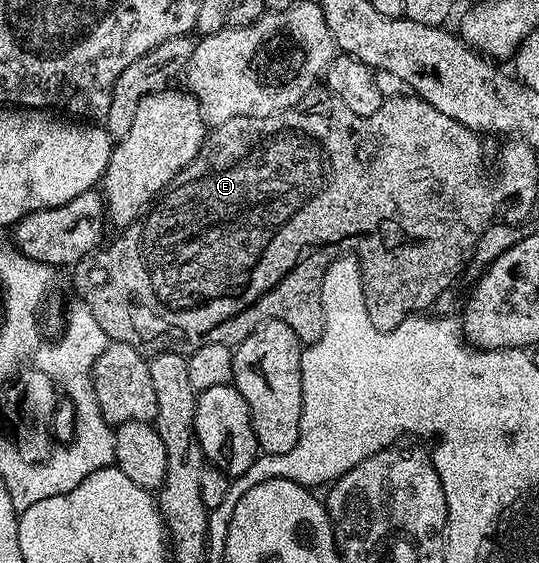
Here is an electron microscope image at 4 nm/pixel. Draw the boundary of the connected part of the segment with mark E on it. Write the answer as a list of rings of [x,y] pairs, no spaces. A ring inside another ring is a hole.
[[[313,91],[303,97],[294,107],[269,117],[239,117],[230,119],[230,123],[215,126],[205,136],[204,146],[198,155],[189,163],[181,173],[172,180],[160,196],[152,202],[150,208],[139,219],[132,222],[123,230],[120,239],[113,245],[105,244],[99,251],[87,256],[75,266],[76,285],[80,288],[79,296],[94,311],[94,319],[98,319],[98,327],[108,336],[109,342],[121,341],[127,345],[135,345],[141,350],[152,351],[184,351],[193,344],[194,339],[200,339],[206,331],[218,326],[224,320],[238,315],[250,307],[260,296],[266,295],[271,288],[279,283],[285,275],[296,265],[306,253],[307,248],[315,241],[332,240],[346,233],[356,231],[390,231],[386,243],[388,251],[392,253],[392,266],[384,273],[383,284],[372,288],[369,297],[364,298],[366,313],[371,325],[383,333],[389,333],[400,326],[408,316],[413,316],[431,309],[430,308],[461,275],[464,263],[471,259],[472,251],[477,247],[482,235],[494,217],[499,216],[504,203],[500,197],[502,185],[495,178],[488,178],[484,167],[484,155],[480,143],[481,136],[464,124],[458,123],[450,115],[442,115],[438,107],[430,107],[421,97],[407,95],[408,97],[389,96],[382,103],[374,115],[354,115],[342,99],[338,99],[327,91]],[[400,237],[415,237],[417,245],[404,247]]]

